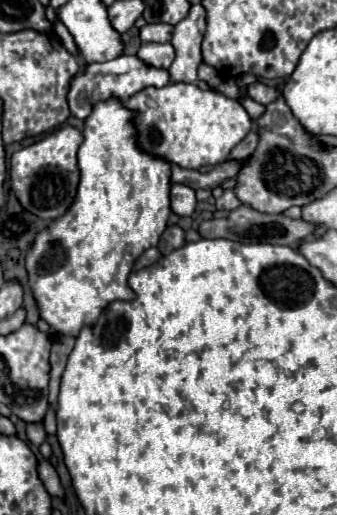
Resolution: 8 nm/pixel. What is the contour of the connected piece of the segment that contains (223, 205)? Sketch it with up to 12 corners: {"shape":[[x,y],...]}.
{"shape":[[232,189],[216,199],[216,209],[232,211],[240,207],[240,199]]}

